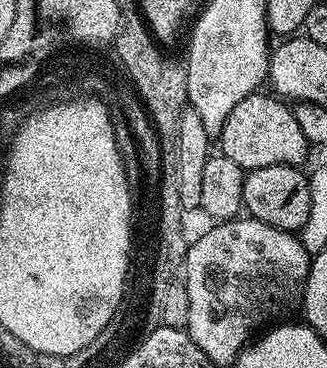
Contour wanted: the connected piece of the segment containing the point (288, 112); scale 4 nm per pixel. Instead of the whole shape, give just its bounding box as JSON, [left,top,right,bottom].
[219,91,309,171]

